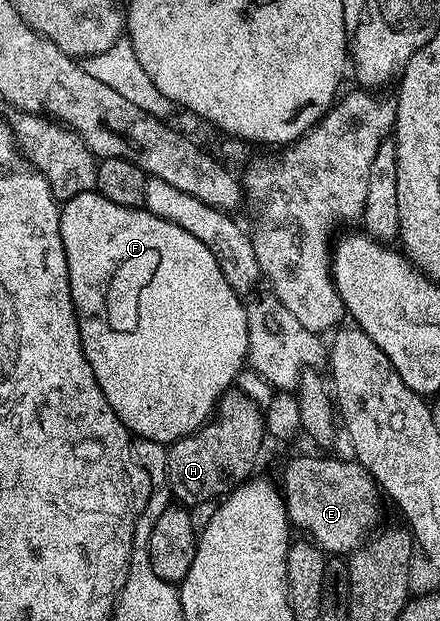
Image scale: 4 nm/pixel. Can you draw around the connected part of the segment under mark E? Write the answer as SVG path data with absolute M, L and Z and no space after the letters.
M293 458L281 470L279 489L285 499L290 527L306 530L308 541L326 555L348 555L366 541L378 525L382 495L376 480L356 460Z

